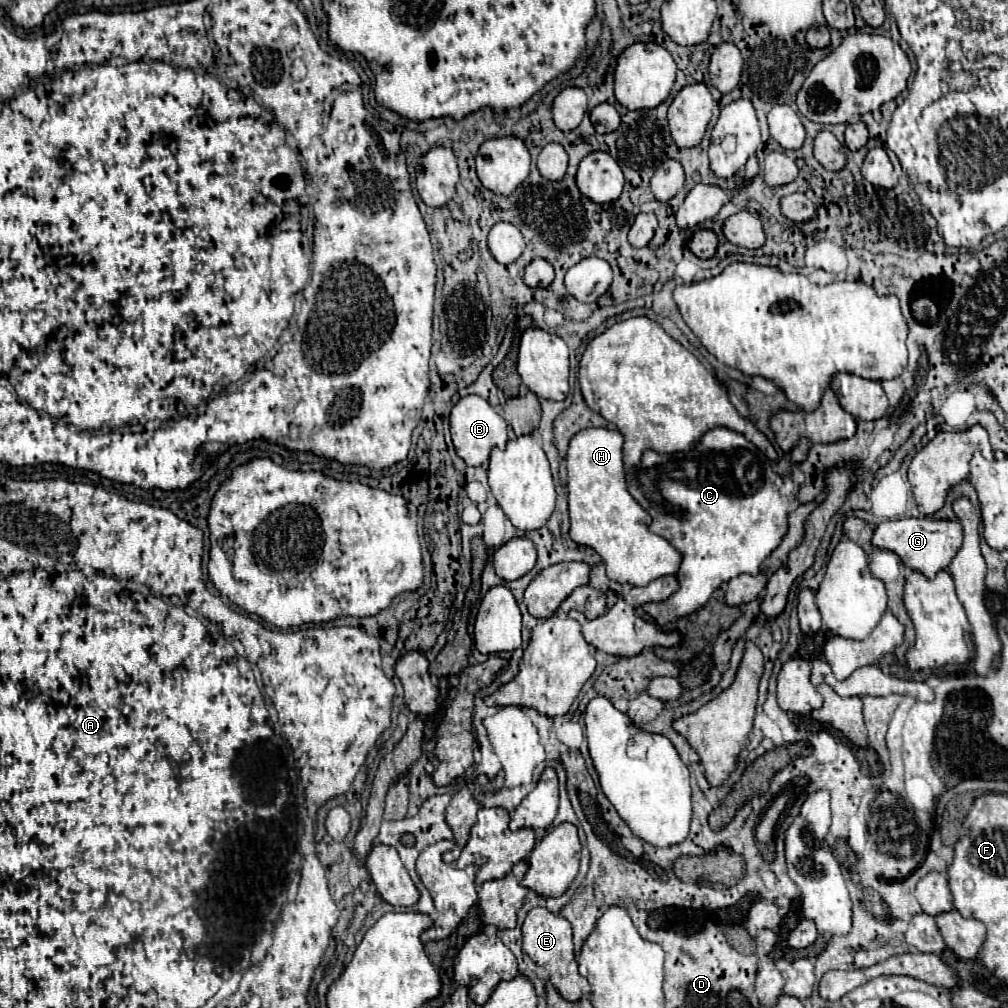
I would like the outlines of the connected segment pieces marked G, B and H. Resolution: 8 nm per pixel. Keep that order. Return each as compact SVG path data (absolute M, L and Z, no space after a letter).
M902 518L886 520L874 530L872 544L900 556L904 566L924 574L932 580L940 570L946 570L962 546L962 526L958 520L930 520L930 518Z
M464 396L450 414L450 434L456 454L468 466L482 466L488 462L492 448L504 448L508 444L508 424L504 418L480 396Z
M586 428L574 434L570 440L570 448L567 450L567 498L570 504L570 538L576 544L594 548L604 564L606 574L610 580L616 580L626 586L646 586L652 580L676 574L678 566L682 562L682 554L662 536L650 532L651 517L628 492L626 488L626 474L624 474L624 462L622 462L622 434L618 430L610 428Z

